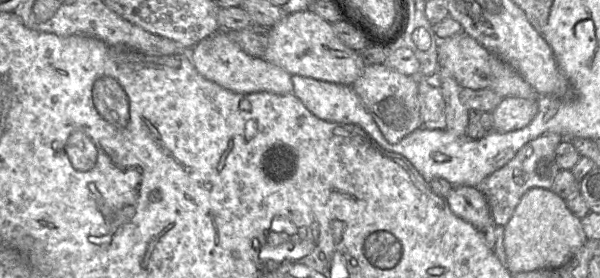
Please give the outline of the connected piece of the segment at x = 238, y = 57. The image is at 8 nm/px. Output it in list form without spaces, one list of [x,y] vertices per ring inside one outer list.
[[[218,29],[213,34],[198,42],[192,49],[186,50],[194,68],[199,74],[235,93],[293,93],[292,75],[283,68],[266,61],[264,58],[248,55],[229,38],[226,31],[225,29]]]

